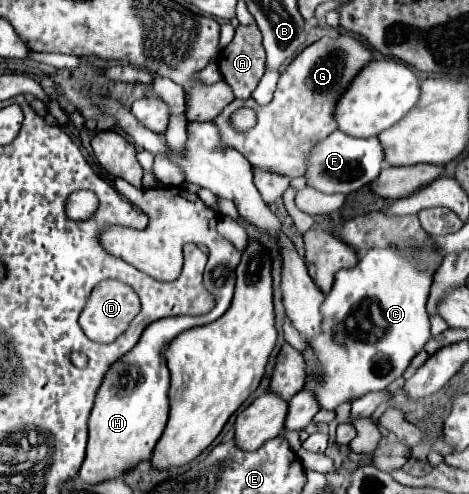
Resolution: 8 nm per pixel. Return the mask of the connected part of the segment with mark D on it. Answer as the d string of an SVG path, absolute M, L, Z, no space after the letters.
M107 280L93 290L89 312L81 314L79 324L89 340L99 344L111 344L127 330L137 312L137 294L117 280Z

